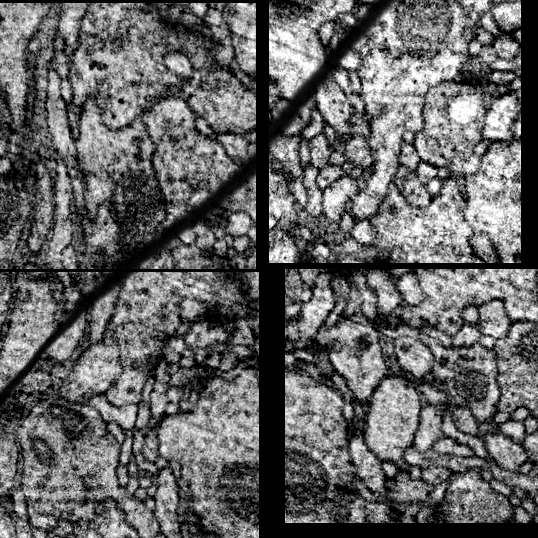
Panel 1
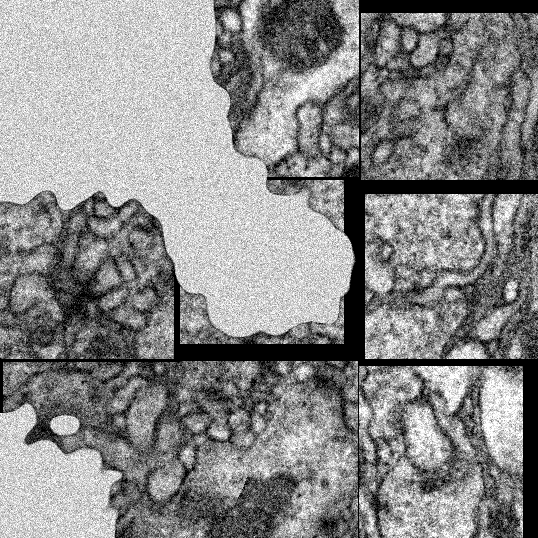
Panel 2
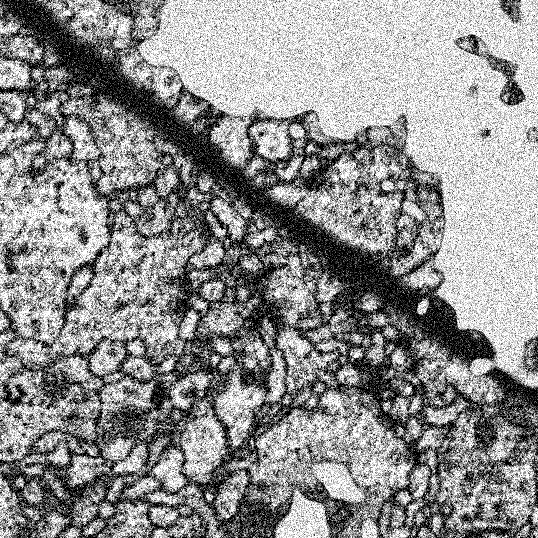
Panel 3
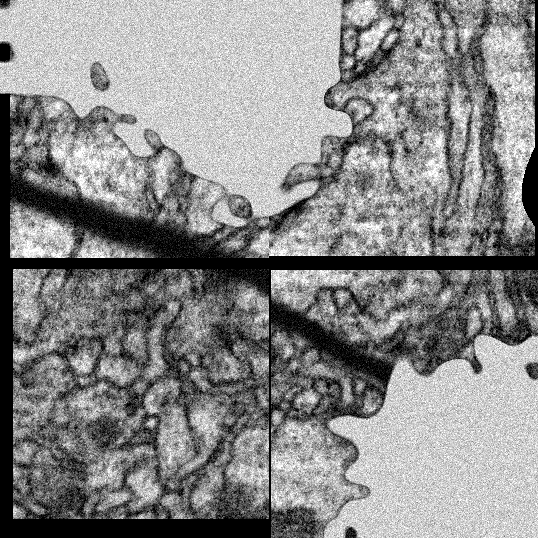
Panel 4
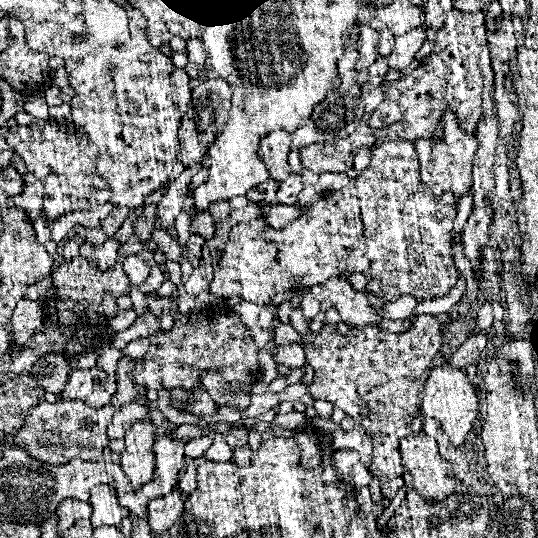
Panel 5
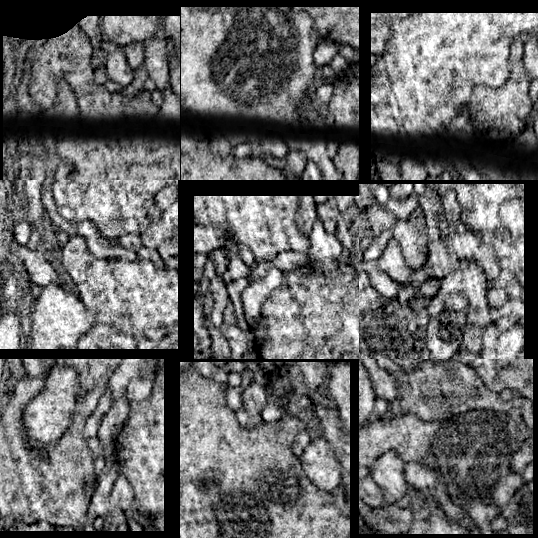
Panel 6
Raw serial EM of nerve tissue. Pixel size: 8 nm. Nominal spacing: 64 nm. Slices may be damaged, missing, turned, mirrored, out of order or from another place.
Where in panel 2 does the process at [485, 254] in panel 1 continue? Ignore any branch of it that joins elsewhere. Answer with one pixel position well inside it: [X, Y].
[30, 290]

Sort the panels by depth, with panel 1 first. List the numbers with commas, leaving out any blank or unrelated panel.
1, 3, 4, 5, 2, 6

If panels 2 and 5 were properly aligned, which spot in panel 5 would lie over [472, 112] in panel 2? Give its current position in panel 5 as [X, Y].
[443, 140]

